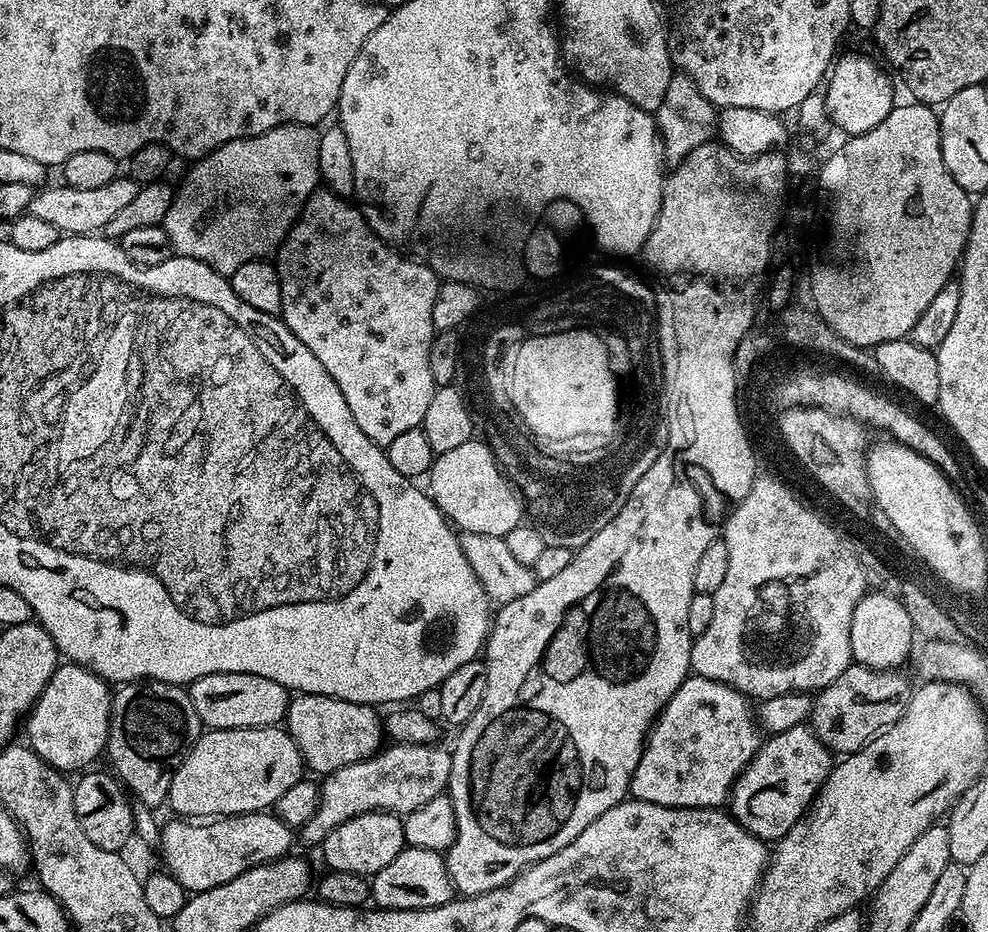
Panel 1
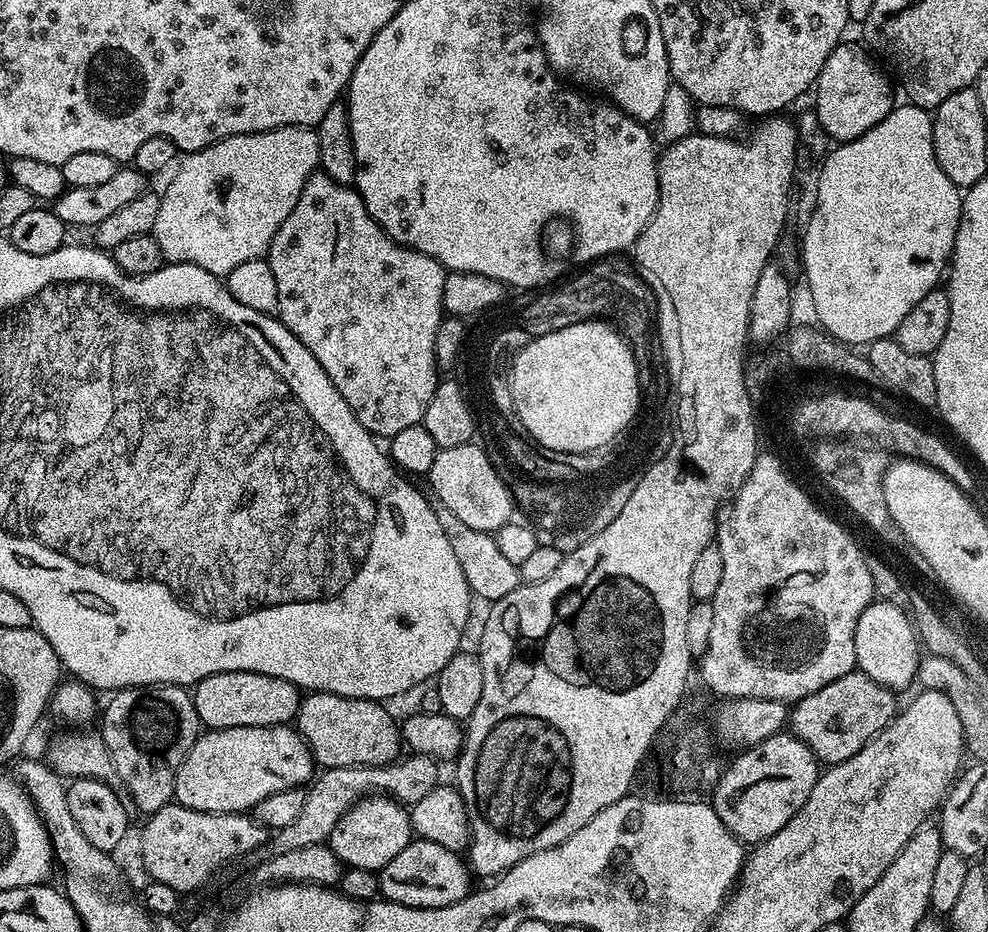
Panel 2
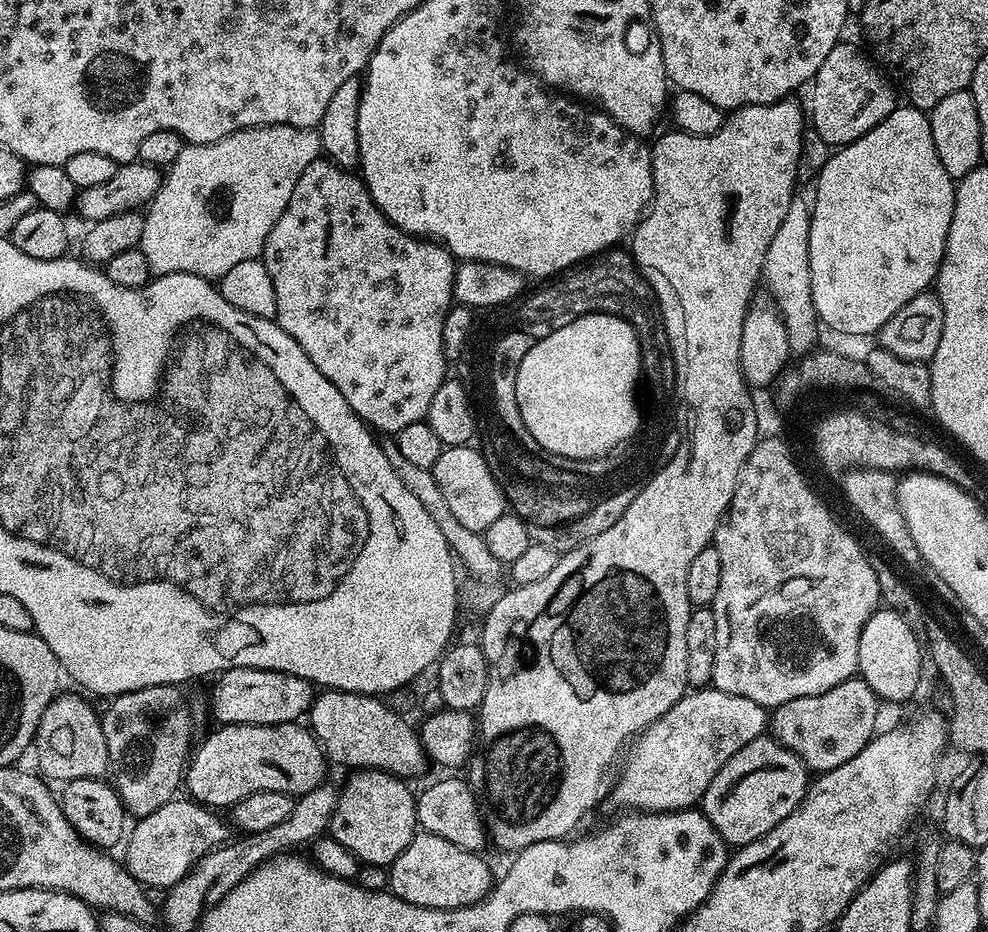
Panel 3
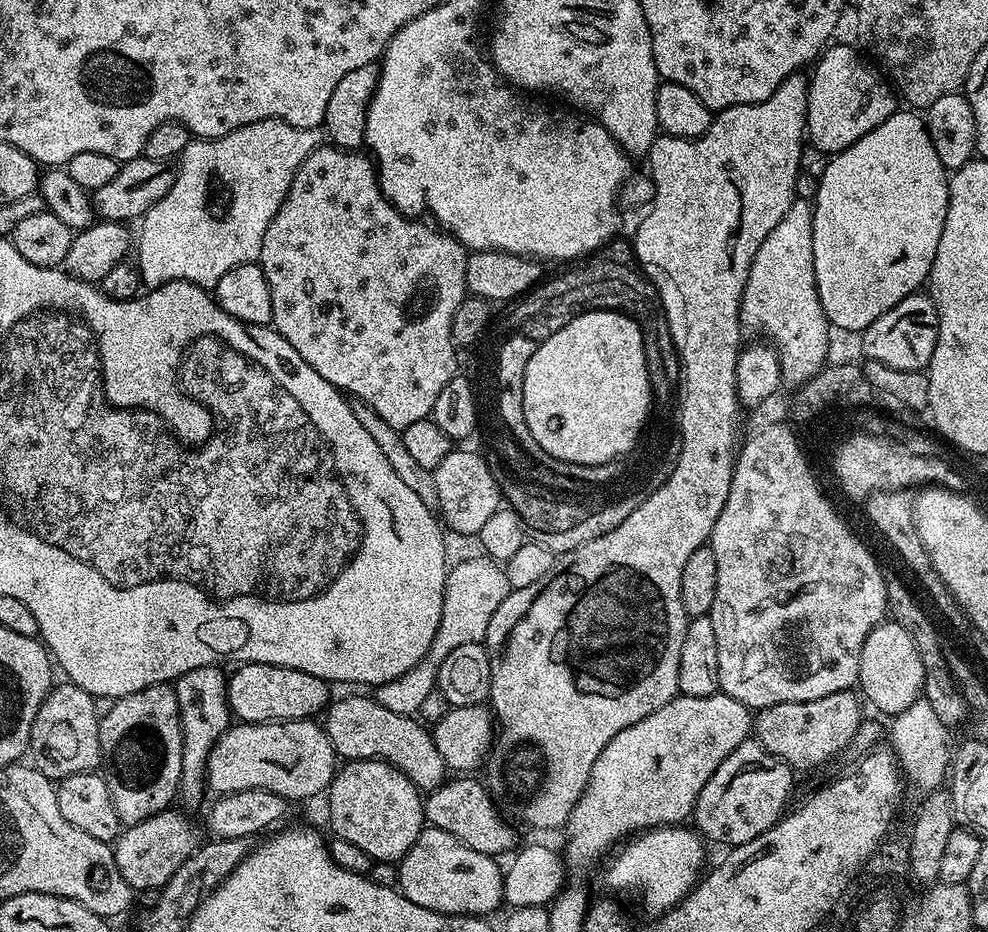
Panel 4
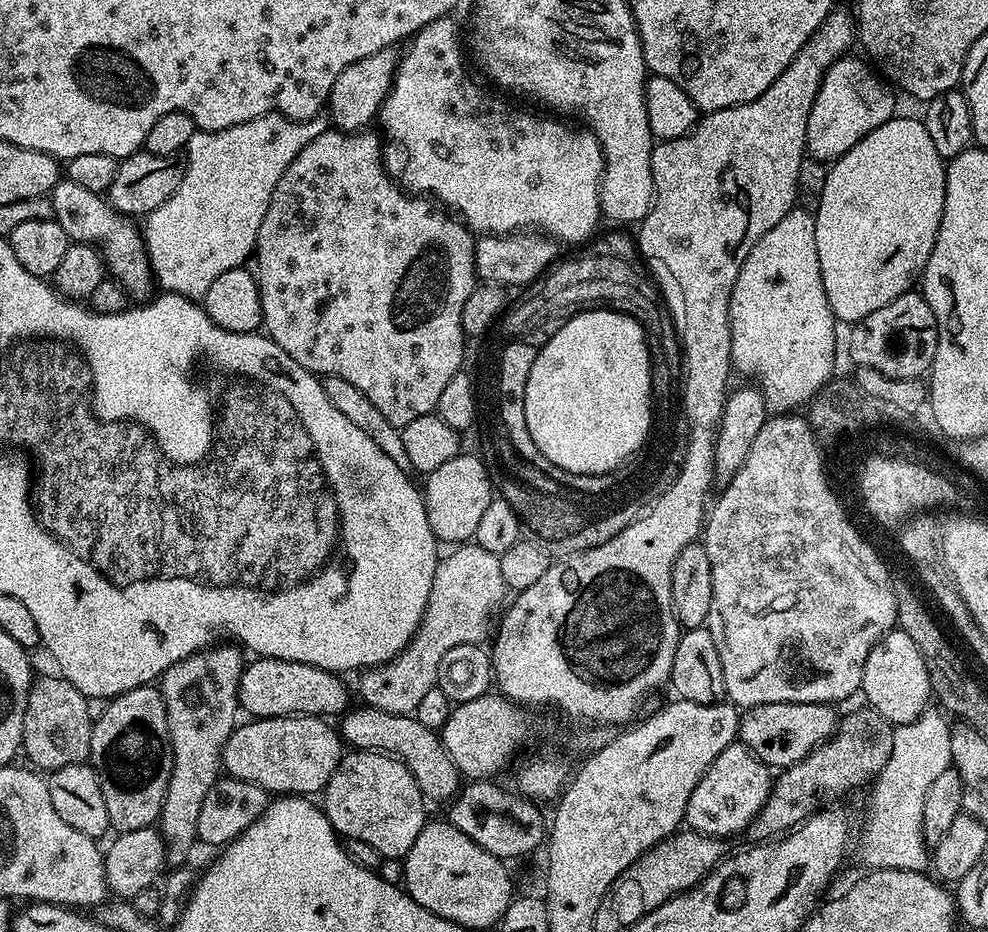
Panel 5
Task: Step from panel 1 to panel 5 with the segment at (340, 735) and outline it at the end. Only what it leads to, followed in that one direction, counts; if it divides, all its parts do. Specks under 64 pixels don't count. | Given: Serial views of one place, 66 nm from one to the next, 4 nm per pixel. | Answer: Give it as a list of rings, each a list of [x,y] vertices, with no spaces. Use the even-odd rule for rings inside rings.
[[[359,707],[345,711],[339,721],[341,724],[338,724],[338,731],[343,743],[352,744],[348,746],[362,752],[387,752],[389,756],[395,756],[407,766],[410,774],[414,774],[414,782],[418,782],[420,793],[425,798],[429,801],[451,801],[462,787],[462,777],[446,754],[437,729],[422,726],[422,722],[418,722],[415,715],[392,716],[382,710]]]

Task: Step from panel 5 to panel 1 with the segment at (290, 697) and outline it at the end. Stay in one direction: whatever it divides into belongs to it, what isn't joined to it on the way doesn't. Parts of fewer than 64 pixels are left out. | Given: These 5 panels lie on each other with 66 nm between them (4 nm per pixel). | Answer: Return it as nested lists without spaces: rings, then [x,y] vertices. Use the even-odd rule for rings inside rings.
[[[215,672],[193,680],[187,685],[188,697],[194,702],[194,710],[198,710],[198,718],[205,729],[217,728],[270,728],[279,725],[287,717],[289,689],[278,682],[270,682],[270,678],[262,678],[258,674],[245,672]]]

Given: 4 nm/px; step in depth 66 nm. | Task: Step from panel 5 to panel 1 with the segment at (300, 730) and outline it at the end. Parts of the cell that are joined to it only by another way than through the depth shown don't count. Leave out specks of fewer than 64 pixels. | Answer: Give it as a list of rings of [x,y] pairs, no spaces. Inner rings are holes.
[[[283,727],[217,728],[205,731],[170,782],[166,801],[180,818],[223,818],[271,809],[305,775],[306,765]]]

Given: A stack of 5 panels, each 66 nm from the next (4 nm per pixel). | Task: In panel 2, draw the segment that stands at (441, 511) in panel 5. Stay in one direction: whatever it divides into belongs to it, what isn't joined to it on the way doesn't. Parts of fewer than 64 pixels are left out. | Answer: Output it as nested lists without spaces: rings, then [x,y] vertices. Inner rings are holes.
[[[469,442],[439,449],[434,466],[430,466],[428,471],[426,483],[432,487],[431,495],[442,501],[446,510],[451,510],[461,522],[466,522],[466,526],[474,530],[495,534],[503,524],[513,519],[514,501],[510,490],[479,443]]]

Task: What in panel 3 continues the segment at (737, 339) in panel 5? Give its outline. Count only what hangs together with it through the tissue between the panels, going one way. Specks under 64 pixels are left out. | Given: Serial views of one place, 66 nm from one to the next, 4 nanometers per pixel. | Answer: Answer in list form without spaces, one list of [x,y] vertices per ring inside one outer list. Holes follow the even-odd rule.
[[[800,194],[793,195],[790,202],[790,210],[786,210],[786,218],[782,226],[778,226],[778,234],[774,234],[774,242],[770,242],[770,250],[764,259],[764,270],[762,273],[763,283],[768,283],[767,291],[776,306],[780,310],[780,315],[784,317],[784,325],[788,331],[788,347],[793,353],[807,354],[817,347],[818,321],[814,302],[812,301],[812,291],[810,290],[810,222],[812,221],[812,210],[809,201],[803,200]]]

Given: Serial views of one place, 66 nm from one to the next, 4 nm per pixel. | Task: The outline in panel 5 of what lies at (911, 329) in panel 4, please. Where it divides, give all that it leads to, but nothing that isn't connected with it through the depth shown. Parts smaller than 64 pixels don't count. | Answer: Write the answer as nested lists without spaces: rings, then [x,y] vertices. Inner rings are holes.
[[[919,291],[903,292],[894,302],[866,314],[849,331],[849,352],[853,365],[878,370],[886,378],[920,378],[931,369],[938,346],[938,326],[934,310]]]

